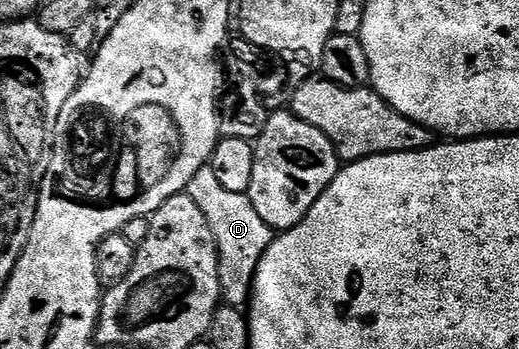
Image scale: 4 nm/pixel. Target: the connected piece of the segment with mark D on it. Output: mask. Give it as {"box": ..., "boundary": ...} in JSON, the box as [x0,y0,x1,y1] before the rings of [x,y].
{"box":[187,164,275,307],"boundary":[[[211,164],[195,172],[187,192],[191,200],[199,204],[203,216],[207,216],[207,224],[211,224],[211,232],[215,236],[222,303],[226,306],[244,307],[253,292],[259,262],[273,243],[275,232],[265,223],[263,216],[255,212],[255,204],[251,204],[248,194],[231,192],[219,184],[219,176],[215,176],[215,168]]]}

